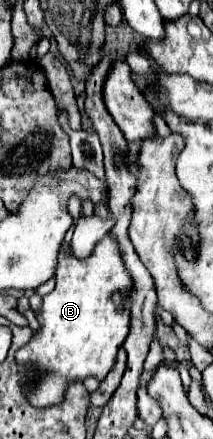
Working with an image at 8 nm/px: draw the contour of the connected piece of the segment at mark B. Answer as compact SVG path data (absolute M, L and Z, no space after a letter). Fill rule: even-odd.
M104 235L86 259L74 257L72 251L60 250L60 267L56 271L56 287L42 297L38 323L40 329L32 341L16 351L16 361L38 365L44 375L30 387L28 399L34 407L60 403L66 387L74 379L96 375L104 379L116 363L116 353L130 331L130 293L132 277L126 271L118 241ZM112 293L122 293L124 301L116 307Z

